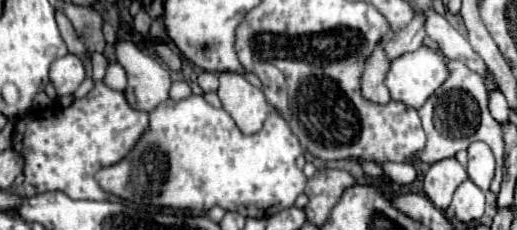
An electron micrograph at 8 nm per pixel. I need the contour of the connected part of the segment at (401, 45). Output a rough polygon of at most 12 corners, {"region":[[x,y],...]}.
{"region":[[414,17],[394,33],[384,51],[390,61],[416,51],[424,39],[424,21]]}

